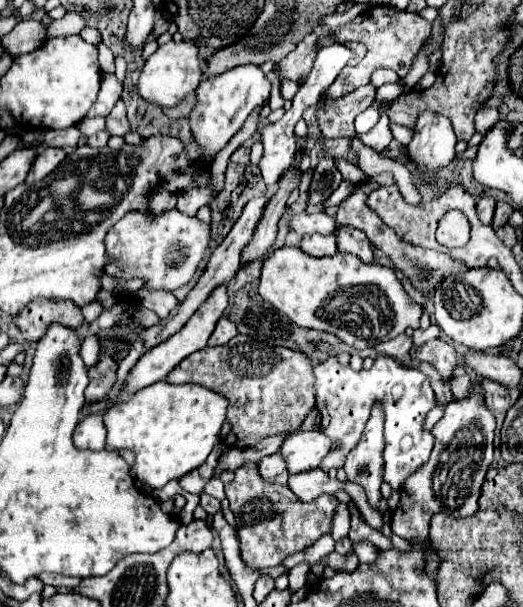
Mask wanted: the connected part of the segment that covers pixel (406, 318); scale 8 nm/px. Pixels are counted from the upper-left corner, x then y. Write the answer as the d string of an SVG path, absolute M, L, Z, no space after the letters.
M280 247L264 259L260 295L296 325L334 333L356 351L390 341L406 329L418 329L424 313L424 307L404 291L394 269L366 265L346 253L318 259L298 247Z

